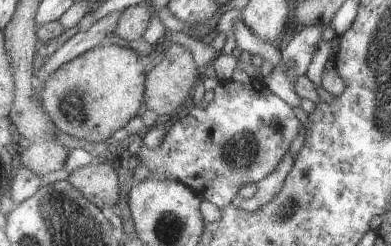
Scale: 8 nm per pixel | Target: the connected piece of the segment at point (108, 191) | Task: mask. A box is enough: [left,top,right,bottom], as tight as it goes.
[67,165,119,209]

